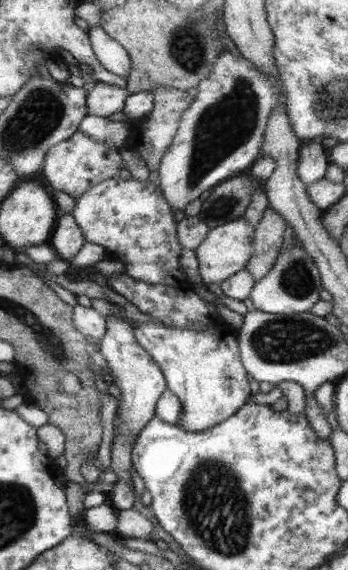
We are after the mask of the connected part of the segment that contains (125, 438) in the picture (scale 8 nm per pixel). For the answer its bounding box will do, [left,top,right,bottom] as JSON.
[99,313,165,512]

